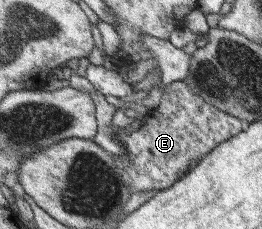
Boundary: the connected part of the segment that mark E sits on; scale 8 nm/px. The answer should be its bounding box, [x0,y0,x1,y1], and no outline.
[67,71,244,192]

